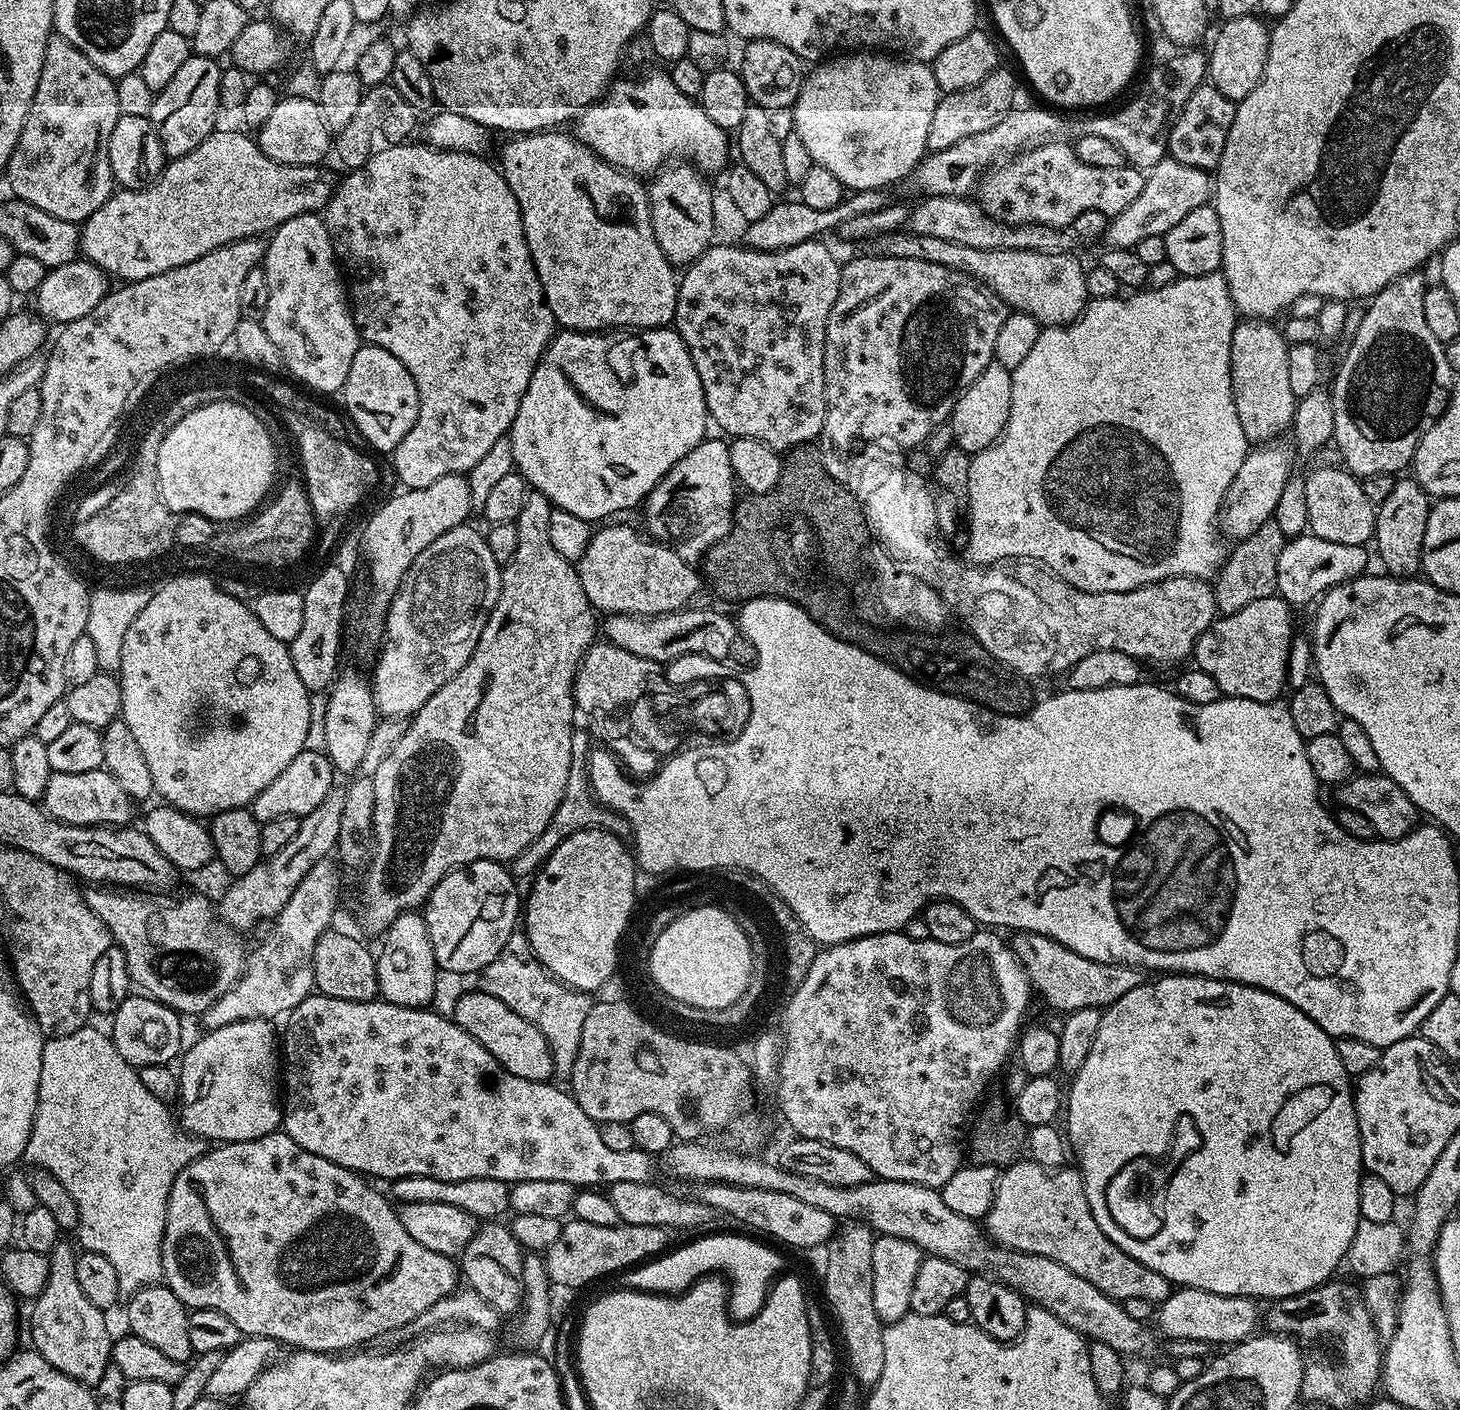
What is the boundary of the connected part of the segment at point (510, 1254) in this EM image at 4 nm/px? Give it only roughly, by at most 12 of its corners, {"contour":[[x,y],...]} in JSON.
{"contour":[[484,1222],[458,1257],[467,1287],[501,1314],[524,1299],[526,1253]]}

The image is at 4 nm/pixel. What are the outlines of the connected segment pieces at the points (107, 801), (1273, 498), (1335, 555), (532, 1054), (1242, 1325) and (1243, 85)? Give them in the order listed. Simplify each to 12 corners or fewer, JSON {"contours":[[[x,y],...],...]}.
{"contours":[[[107,770],[52,773],[42,807],[79,828],[133,823]],[[1253,447],[1220,503],[1219,531],[1244,540],[1277,515],[1293,457]],[[1285,541],[1277,595],[1294,608],[1365,575],[1365,545]],[[494,994],[458,997],[454,1019],[510,1074],[553,1079],[542,1030]],[[1180,1286],[1154,1320],[1168,1340],[1231,1346],[1257,1331],[1250,1296]],[[1225,19],[1211,37],[1207,79],[1245,100],[1264,77],[1270,28]]]}

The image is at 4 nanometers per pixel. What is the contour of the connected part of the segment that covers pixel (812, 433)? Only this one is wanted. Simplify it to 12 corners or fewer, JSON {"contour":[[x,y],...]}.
{"contour":[[713,243],[676,333],[711,423],[784,454],[828,413],[841,261]]}

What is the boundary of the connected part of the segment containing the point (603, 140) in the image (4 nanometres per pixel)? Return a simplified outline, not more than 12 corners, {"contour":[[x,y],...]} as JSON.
{"contour":[[667,71],[613,79],[574,135],[623,172],[725,171],[729,133]]}

